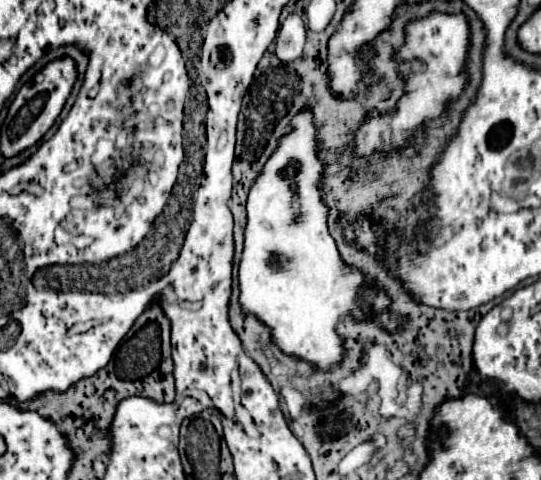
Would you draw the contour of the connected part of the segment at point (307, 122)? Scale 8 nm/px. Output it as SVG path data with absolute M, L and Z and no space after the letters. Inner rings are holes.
M306 107L292 119L292 133L280 139L278 149L268 159L264 171L260 173L260 177L254 181L250 189L248 203L246 203L248 225L244 231L244 253L240 261L238 279L240 279L240 303L244 313L252 313L258 319L262 319L272 329L272 337L284 353L306 359L318 365L320 369L330 369L342 359L344 353L342 339L336 335L334 325L346 313L362 317L362 311L358 309L360 287L364 287L364 297L378 311L378 323L384 329L394 331L398 325L402 325L402 319L390 313L388 309L390 299L384 295L384 291L372 291L370 287L366 287L364 275L340 259L336 243L330 237L326 225L328 209L322 203L322 193L318 189L320 173L322 173L322 163L316 151L316 127L312 123L310 107Z

